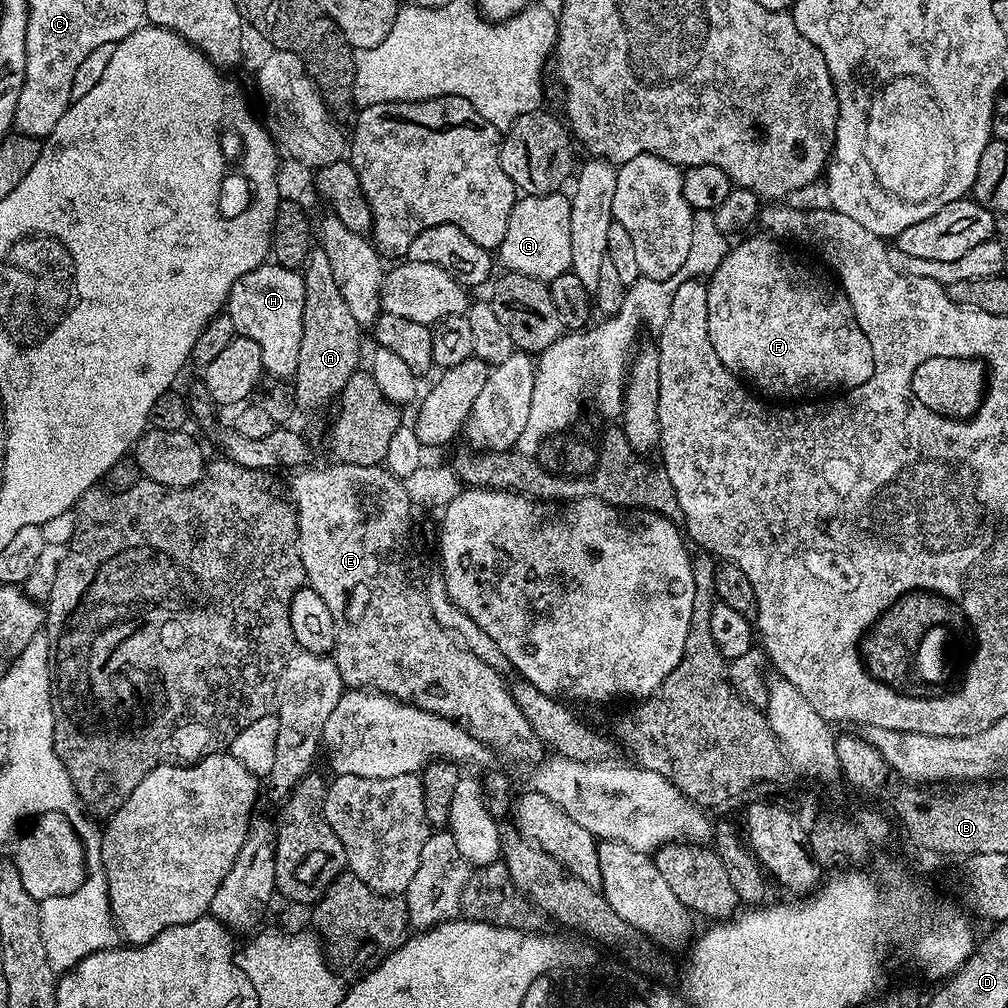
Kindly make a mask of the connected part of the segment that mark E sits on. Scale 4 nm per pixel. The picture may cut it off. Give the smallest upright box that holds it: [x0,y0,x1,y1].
[290,462,546,762]

